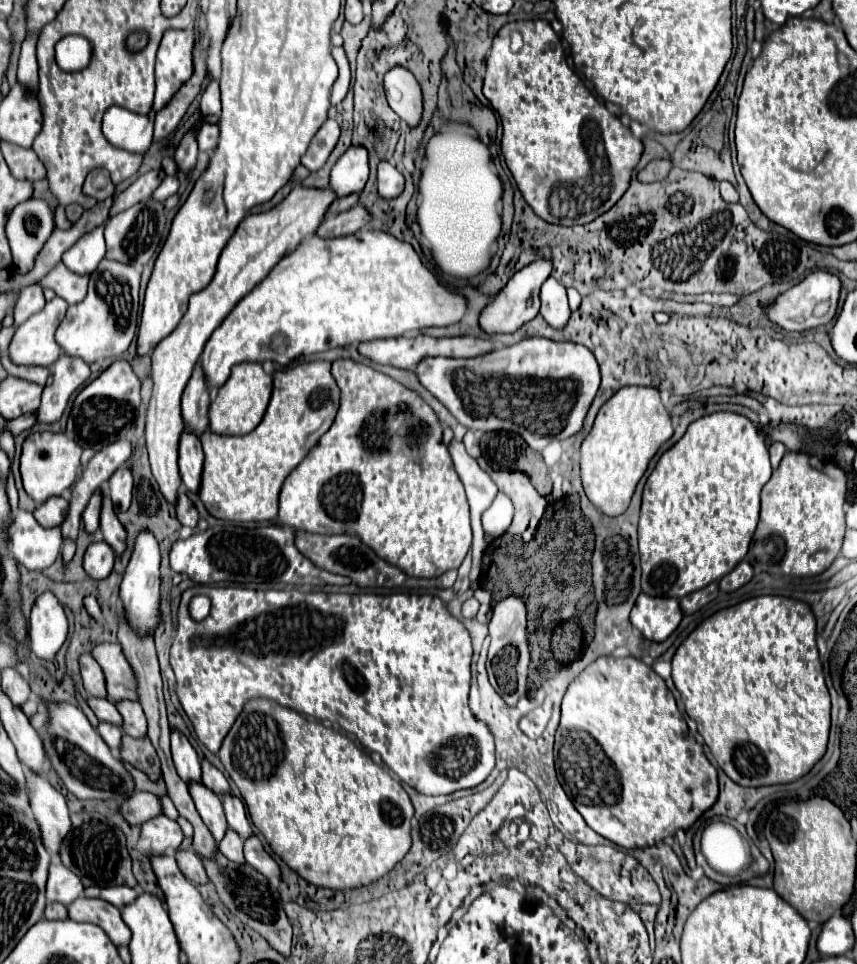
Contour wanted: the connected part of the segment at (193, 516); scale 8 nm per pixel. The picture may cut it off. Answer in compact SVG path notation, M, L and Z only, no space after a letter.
M180 492L180 500L176 504L176 516L182 526L190 526L190 528L198 526L198 512L184 492Z

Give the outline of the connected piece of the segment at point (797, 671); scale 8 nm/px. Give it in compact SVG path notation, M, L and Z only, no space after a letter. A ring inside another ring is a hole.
M756 596L756 598L744 600L736 606L716 612L714 616L704 620L676 650L672 658L672 680L686 706L686 714L698 724L698 734L704 738L718 766L728 774L730 780L734 780L740 786L772 786L772 784L794 782L802 778L804 774L808 774L810 768L826 752L828 734L830 734L830 694L824 684L822 664L818 658L818 648L816 648L816 620L814 620L810 606L800 600L792 600L784 596Z

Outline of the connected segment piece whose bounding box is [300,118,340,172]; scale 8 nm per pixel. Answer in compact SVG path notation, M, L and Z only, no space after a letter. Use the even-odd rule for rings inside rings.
M328 118L328 120L320 126L320 130L314 134L314 138L312 138L312 142L310 142L310 146L308 146L308 150L306 150L306 154L302 156L300 162L302 162L310 172L318 170L318 168L328 160L332 148L334 148L336 142L338 142L338 136L340 136L340 126L338 126L334 120Z

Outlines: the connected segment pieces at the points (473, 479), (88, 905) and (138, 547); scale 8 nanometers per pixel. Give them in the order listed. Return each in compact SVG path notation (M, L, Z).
M452 440L448 450L454 460L454 468L466 488L466 496L468 496L468 504L470 504L470 512L474 520L472 526L480 526L480 516L492 504L494 496L498 494L498 488L492 482L492 478L484 470L478 468L476 460L466 454L462 442Z
M82 896L72 906L68 906L68 912L70 912L70 918L76 922L92 922L92 924L100 926L116 946L130 944L132 932L124 924L122 914L116 906L112 906L100 898Z
M148 528L140 530L136 540L134 540L134 548L132 548L132 556L130 562L126 566L122 584L120 584L120 600L124 604L126 616L130 620L130 624L140 632L154 632L154 628L160 622L160 606L158 606L158 592L160 592L160 550L158 550L158 540L152 536L152 532Z

